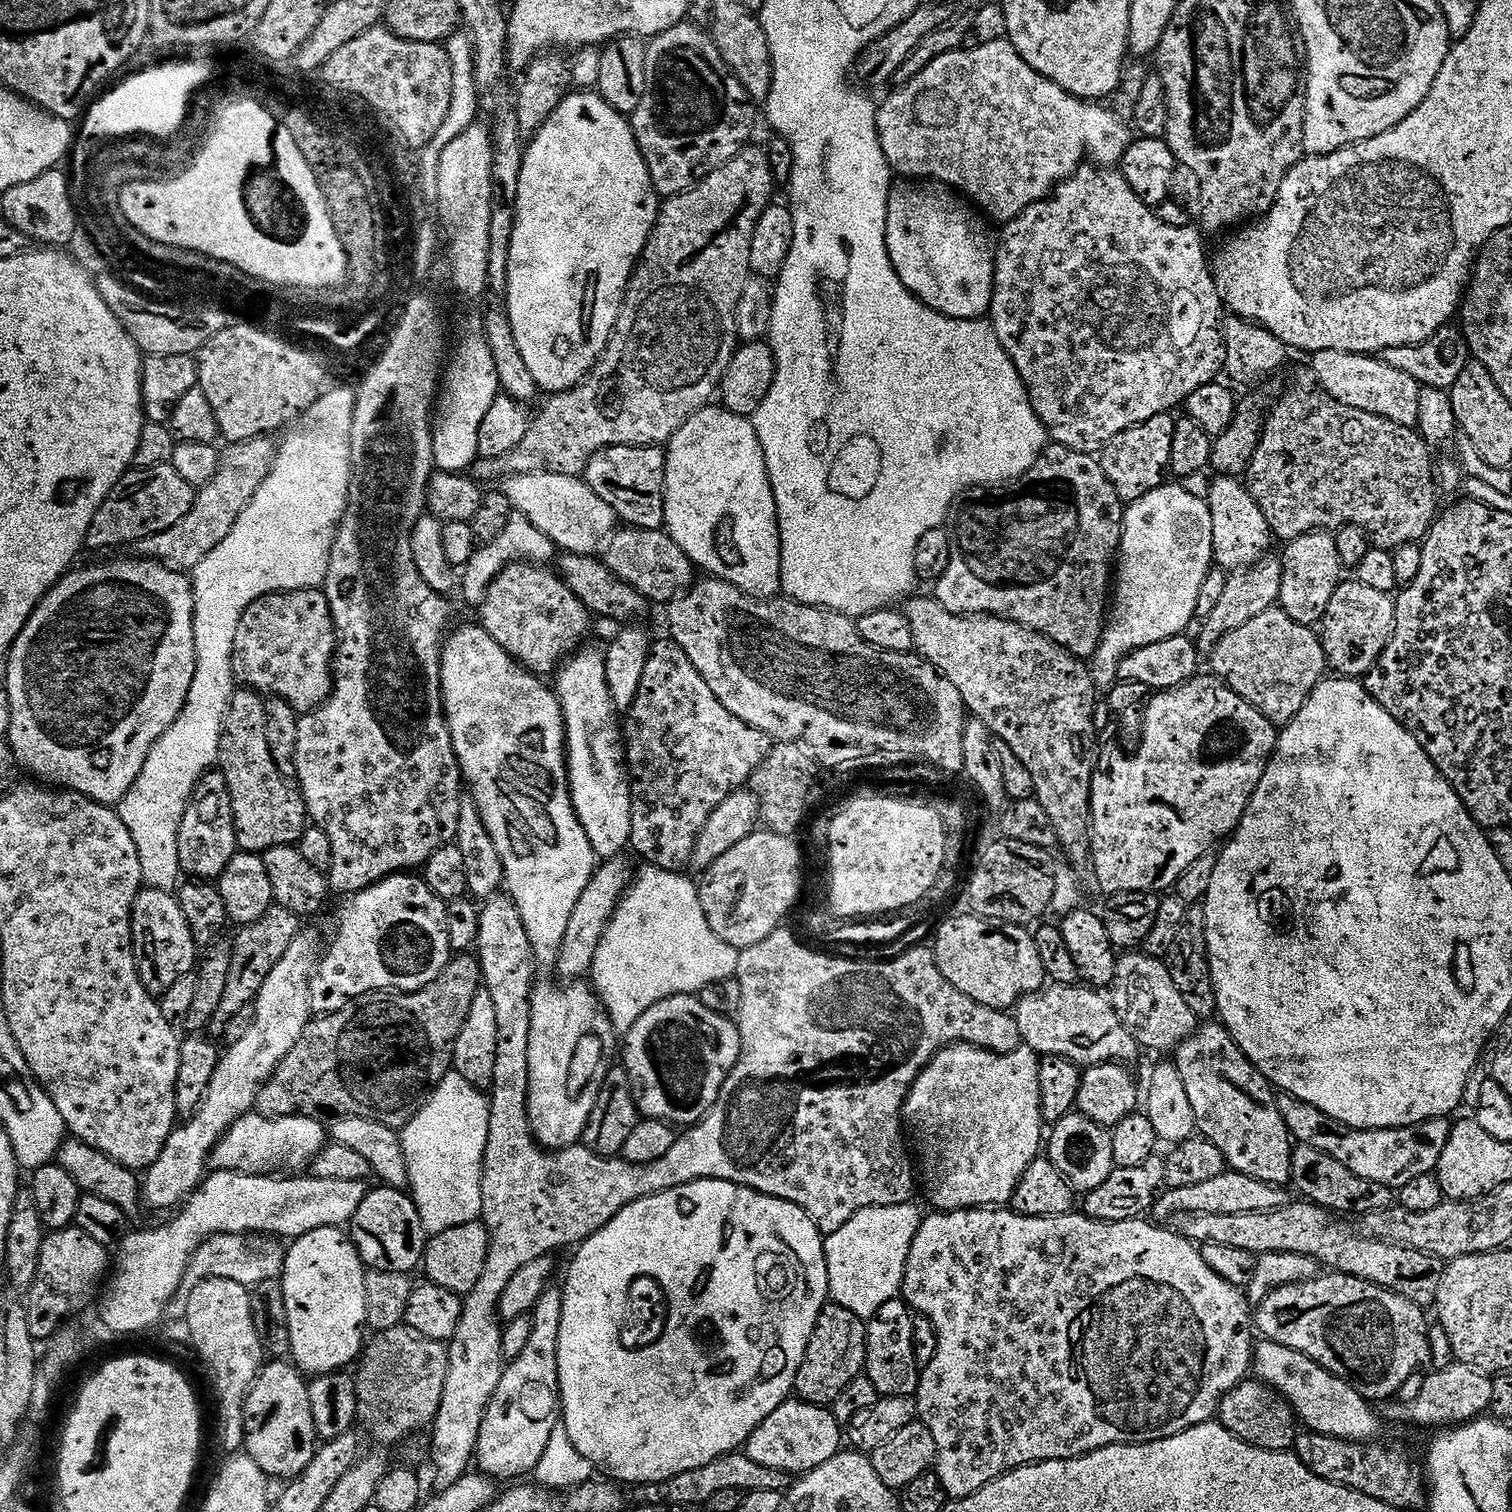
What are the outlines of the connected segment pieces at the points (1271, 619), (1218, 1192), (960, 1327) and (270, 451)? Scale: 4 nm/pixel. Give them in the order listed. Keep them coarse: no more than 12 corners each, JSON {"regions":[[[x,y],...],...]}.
{"regions":[[[1279,607],[1217,640],[1211,671],[1289,724],[1329,667]],[[1221,1171],[1161,1191],[1155,1219],[1250,1214],[1289,1203],[1283,1187]],[[1164,1226],[915,1231],[945,1497],[1207,1424],[1239,1287]],[[277,445],[223,449],[212,481],[139,555],[192,570],[230,534]]]}

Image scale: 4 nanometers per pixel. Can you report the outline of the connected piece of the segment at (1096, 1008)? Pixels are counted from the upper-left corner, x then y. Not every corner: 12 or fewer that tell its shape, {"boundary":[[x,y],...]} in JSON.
{"boundary":[[1049,983],[1014,1005],[1044,1058],[1107,1064],[1125,1021],[1091,987]]}

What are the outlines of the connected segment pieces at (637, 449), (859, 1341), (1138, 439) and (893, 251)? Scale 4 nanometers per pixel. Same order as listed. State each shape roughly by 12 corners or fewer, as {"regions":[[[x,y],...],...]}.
{"regions":[[[660,446],[602,448],[594,494],[625,525],[664,528]],[[825,1303],[796,1370],[804,1403],[831,1405],[861,1375],[864,1337]],[[1165,414],[1105,444],[1102,467],[1125,502],[1169,479],[1176,420]],[[893,187],[887,252],[951,320],[989,315],[996,252],[966,213]]]}

